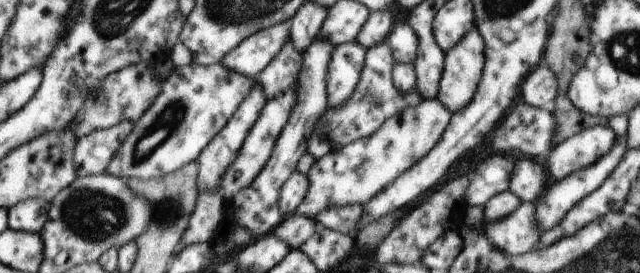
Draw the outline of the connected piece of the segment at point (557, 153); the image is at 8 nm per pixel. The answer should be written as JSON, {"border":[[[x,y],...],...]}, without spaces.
{"border":[[[609,126],[582,129],[551,150],[547,156],[548,175],[551,180],[561,181],[573,172],[592,166],[614,146],[616,140],[617,135]]]}

